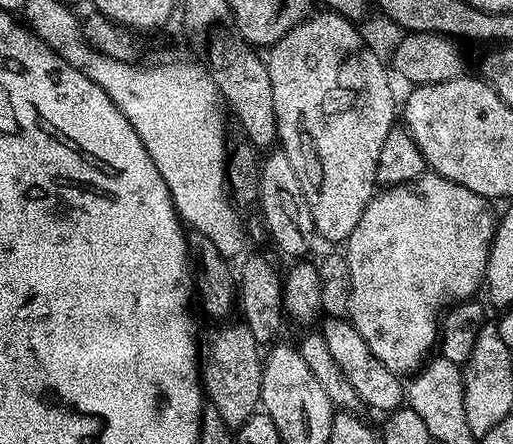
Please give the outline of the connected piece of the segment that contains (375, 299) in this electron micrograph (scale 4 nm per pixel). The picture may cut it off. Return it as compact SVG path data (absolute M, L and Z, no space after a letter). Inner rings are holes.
M427 172L411 182L379 189L368 208L364 208L360 224L352 228L352 236L344 243L350 273L348 320L360 332L364 344L368 344L372 356L393 374L413 375L431 353L436 319L443 307L473 299L477 295L474 293L483 289L496 229L496 214L490 211L490 206L476 192Z

